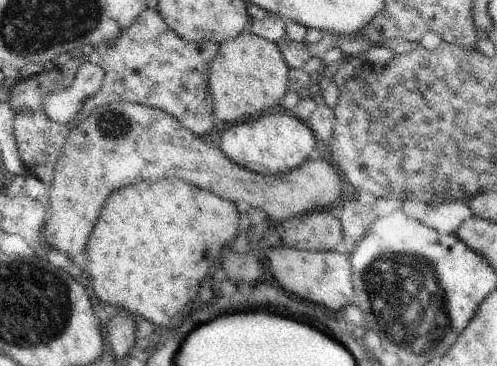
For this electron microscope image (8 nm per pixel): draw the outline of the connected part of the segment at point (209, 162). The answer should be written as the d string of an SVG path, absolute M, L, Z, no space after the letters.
M110 103L95 108L88 118L85 118L74 130L70 131L62 147L60 156L53 170L53 179L48 193L50 205L48 207L48 218L42 232L42 240L49 246L66 252L68 257L76 260L78 256L84 256L88 234L94 228L94 220L98 218L98 210L106 202L106 198L128 184L140 182L140 180L158 180L158 178L170 178L178 176L194 186L208 188L233 203L245 200L250 206L262 208L270 218L274 220L290 221L296 217L313 211L324 209L332 204L340 195L348 195L337 168L318 157L304 161L300 166L279 175L263 175L251 171L235 162L232 162L217 146L208 138L194 135L191 130L177 121L171 114L160 109L155 109L138 103Z

